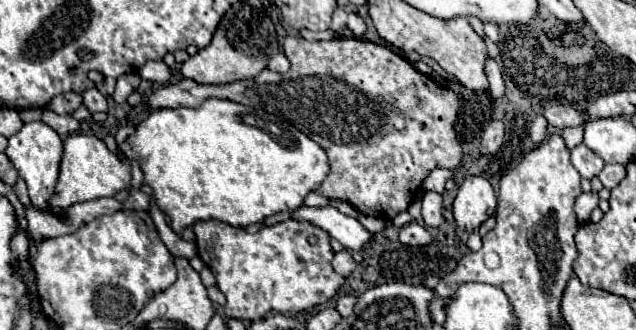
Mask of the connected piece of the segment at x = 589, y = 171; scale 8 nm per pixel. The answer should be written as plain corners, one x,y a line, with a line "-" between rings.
577,145
573,151
571,151
571,163
573,163
573,167
581,173
581,177
585,177
585,179
591,179
591,177
595,177
601,169
603,169
603,165
605,165
605,161
601,159
601,157
597,157
587,145

